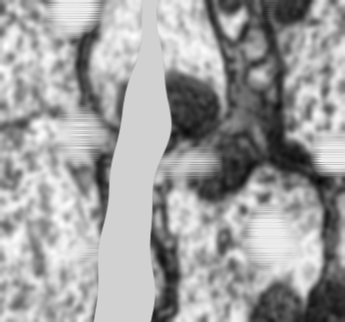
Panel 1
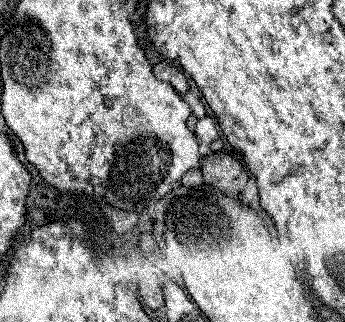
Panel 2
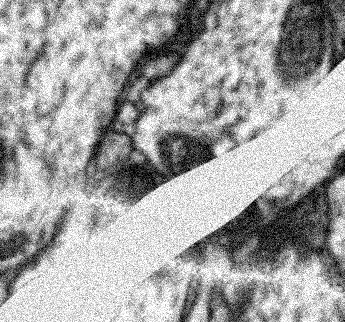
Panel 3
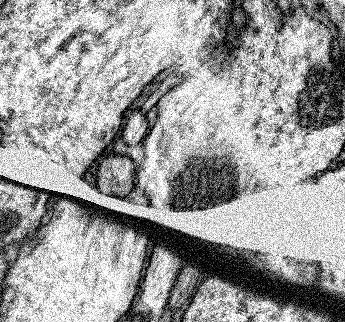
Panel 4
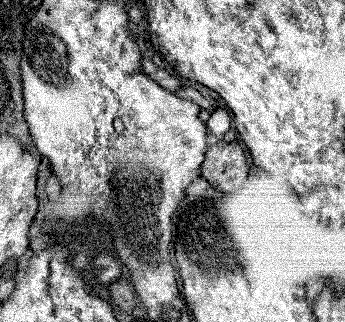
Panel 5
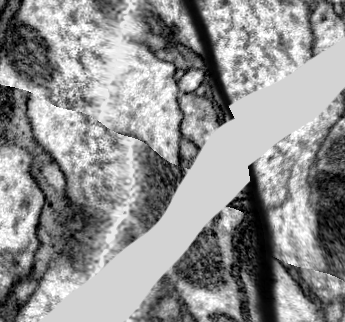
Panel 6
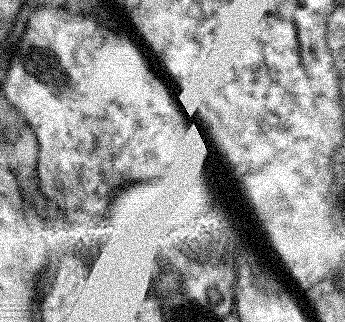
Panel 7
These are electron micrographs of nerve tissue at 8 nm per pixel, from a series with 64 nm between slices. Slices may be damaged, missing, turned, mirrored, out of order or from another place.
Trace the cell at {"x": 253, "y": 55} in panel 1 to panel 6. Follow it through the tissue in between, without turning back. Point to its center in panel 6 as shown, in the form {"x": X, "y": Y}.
{"x": 169, "y": 309}

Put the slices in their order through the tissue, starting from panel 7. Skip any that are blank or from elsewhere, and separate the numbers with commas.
7, 6, 5, 4, 3, 2, 1

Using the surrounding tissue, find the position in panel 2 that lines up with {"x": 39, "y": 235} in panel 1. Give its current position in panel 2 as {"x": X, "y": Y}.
{"x": 243, "y": 45}

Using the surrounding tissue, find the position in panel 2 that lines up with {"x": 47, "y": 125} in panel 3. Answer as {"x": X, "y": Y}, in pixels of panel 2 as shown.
{"x": 294, "y": 134}

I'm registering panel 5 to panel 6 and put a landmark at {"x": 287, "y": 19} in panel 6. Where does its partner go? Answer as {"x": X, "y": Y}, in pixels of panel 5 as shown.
{"x": 333, "y": 37}

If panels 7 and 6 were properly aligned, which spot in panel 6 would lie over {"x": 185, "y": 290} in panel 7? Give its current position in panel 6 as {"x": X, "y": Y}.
{"x": 184, "y": 314}

